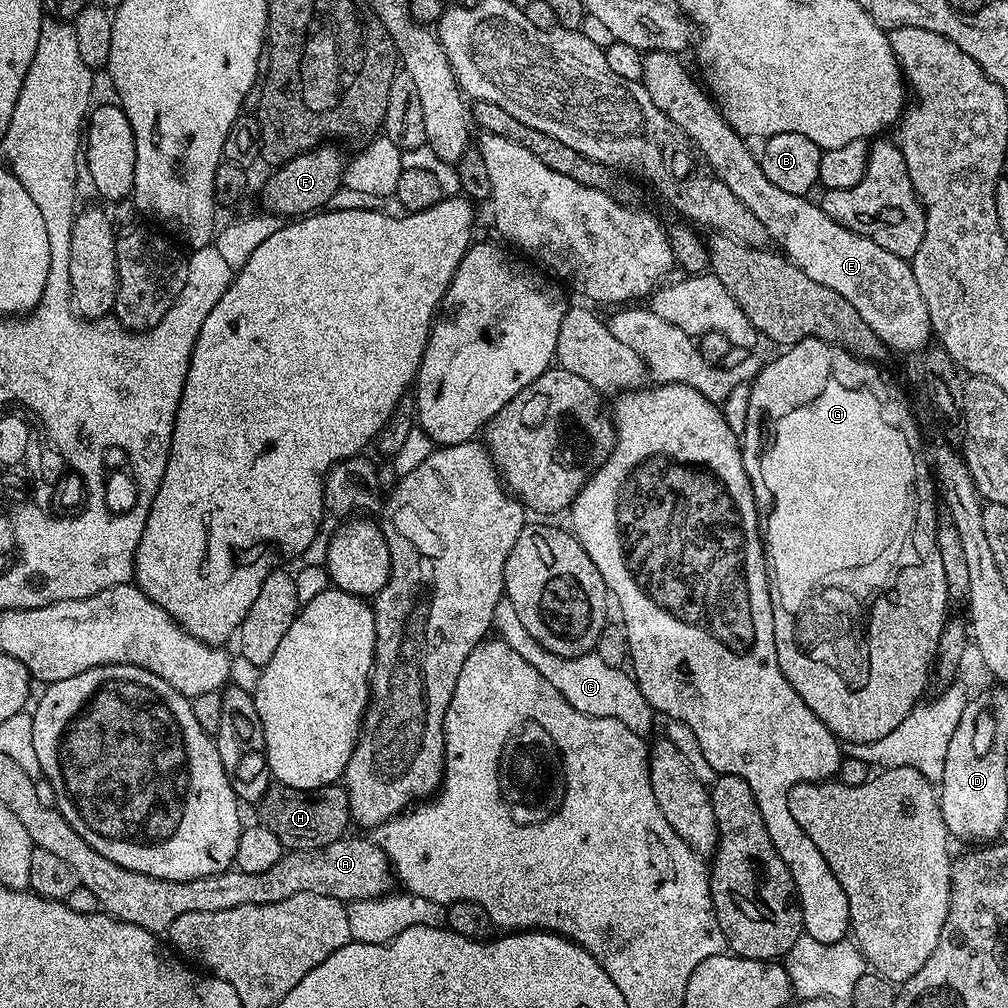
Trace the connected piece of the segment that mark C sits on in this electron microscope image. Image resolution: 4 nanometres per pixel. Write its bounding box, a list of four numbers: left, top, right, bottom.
[494,602,646,725]

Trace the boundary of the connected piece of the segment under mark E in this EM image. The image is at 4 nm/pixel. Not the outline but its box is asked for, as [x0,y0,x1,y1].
[642,51,934,354]

